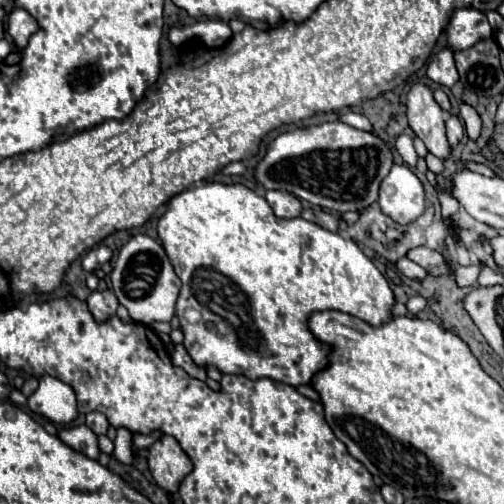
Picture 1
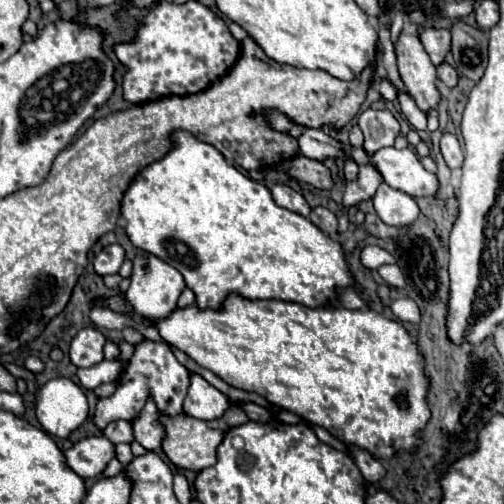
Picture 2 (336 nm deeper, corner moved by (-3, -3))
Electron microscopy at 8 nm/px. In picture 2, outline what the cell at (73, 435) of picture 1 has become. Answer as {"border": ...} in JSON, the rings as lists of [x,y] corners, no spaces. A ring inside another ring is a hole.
{"border":[[[90,436],[64,452],[68,466],[82,478],[96,478],[114,458],[114,444],[104,436]]]}

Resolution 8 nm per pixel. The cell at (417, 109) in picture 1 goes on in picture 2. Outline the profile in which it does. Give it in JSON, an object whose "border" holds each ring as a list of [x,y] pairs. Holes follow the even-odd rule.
{"border":[[[400,34],[398,46],[396,46],[396,58],[398,58],[398,70],[404,80],[404,86],[416,106],[426,114],[432,108],[438,108],[442,102],[440,90],[438,90],[438,76],[436,68],[430,62],[422,42],[418,36]]]}

